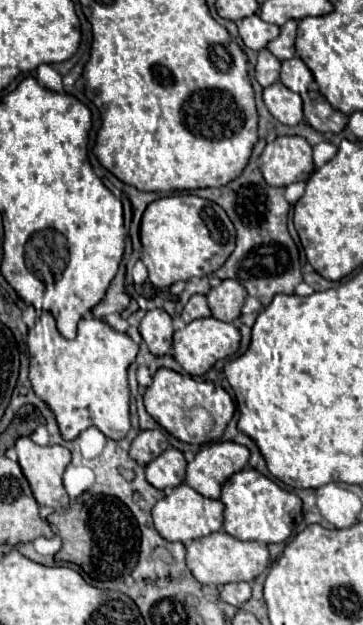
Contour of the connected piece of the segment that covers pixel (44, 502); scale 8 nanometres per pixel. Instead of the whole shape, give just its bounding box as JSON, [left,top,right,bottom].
[16,438,70,510]

